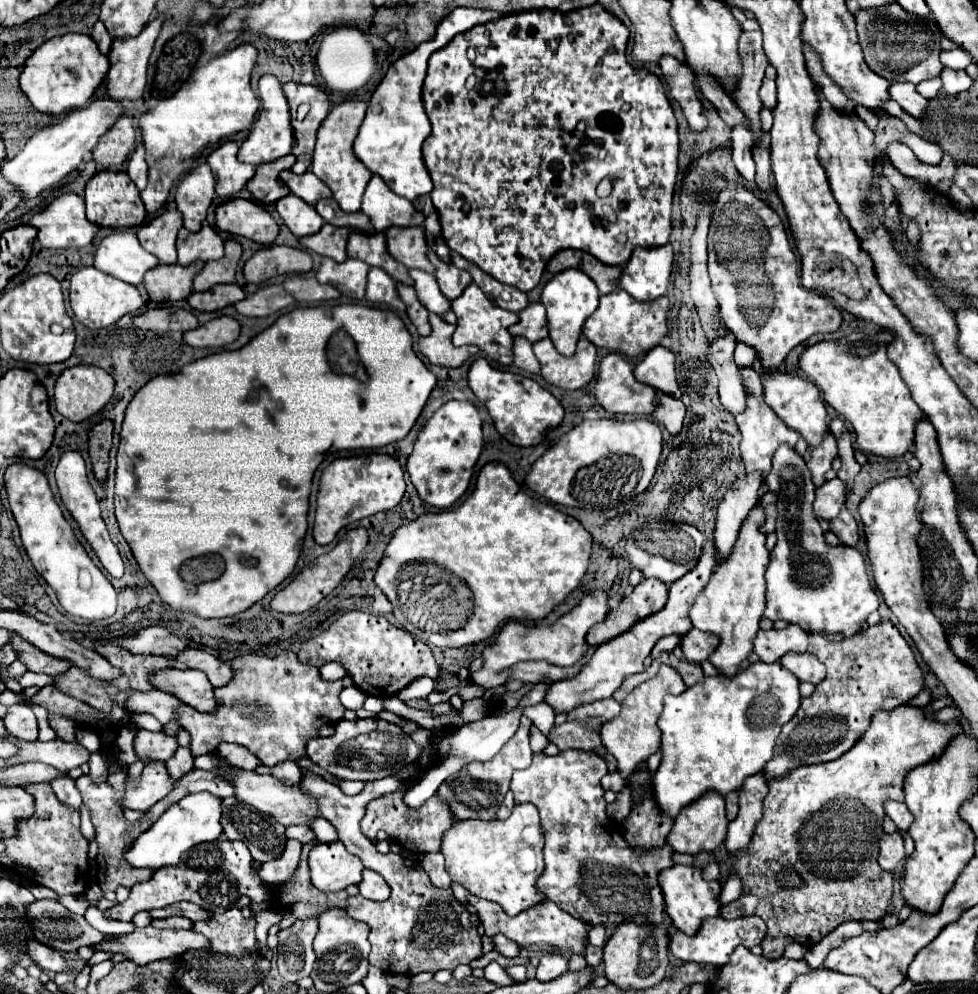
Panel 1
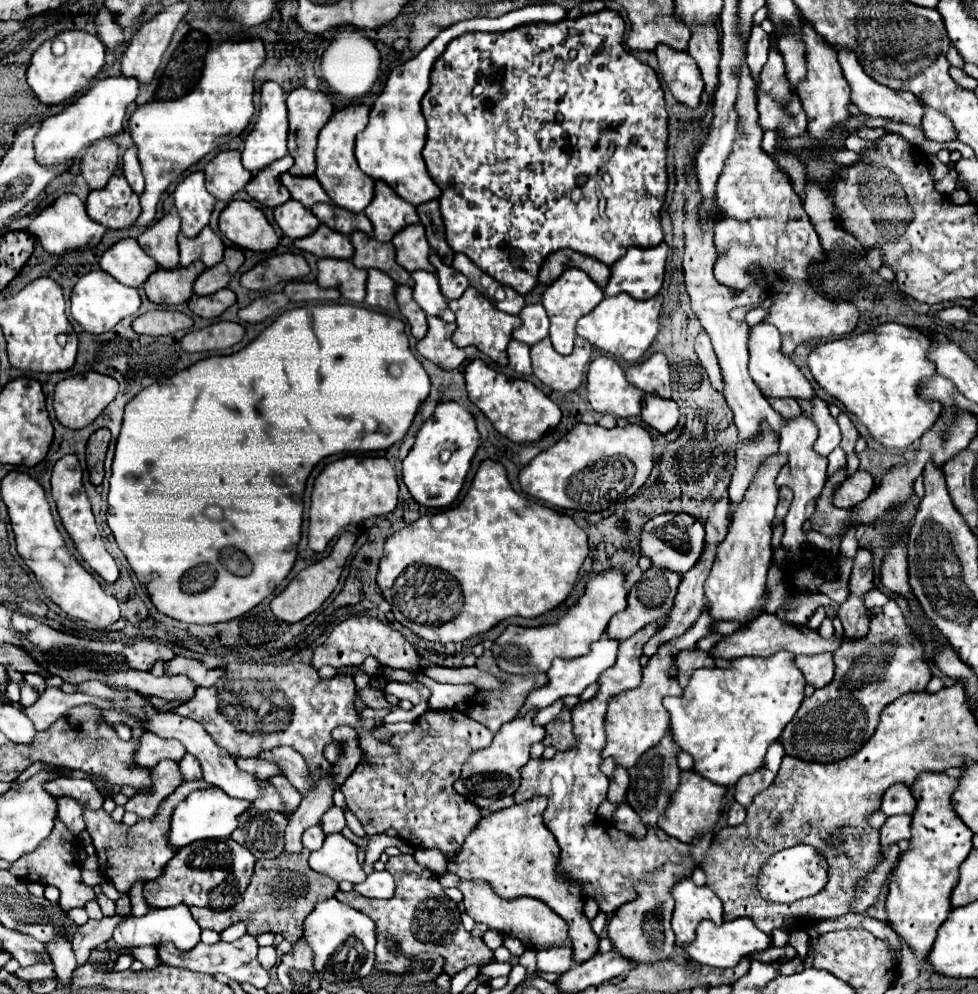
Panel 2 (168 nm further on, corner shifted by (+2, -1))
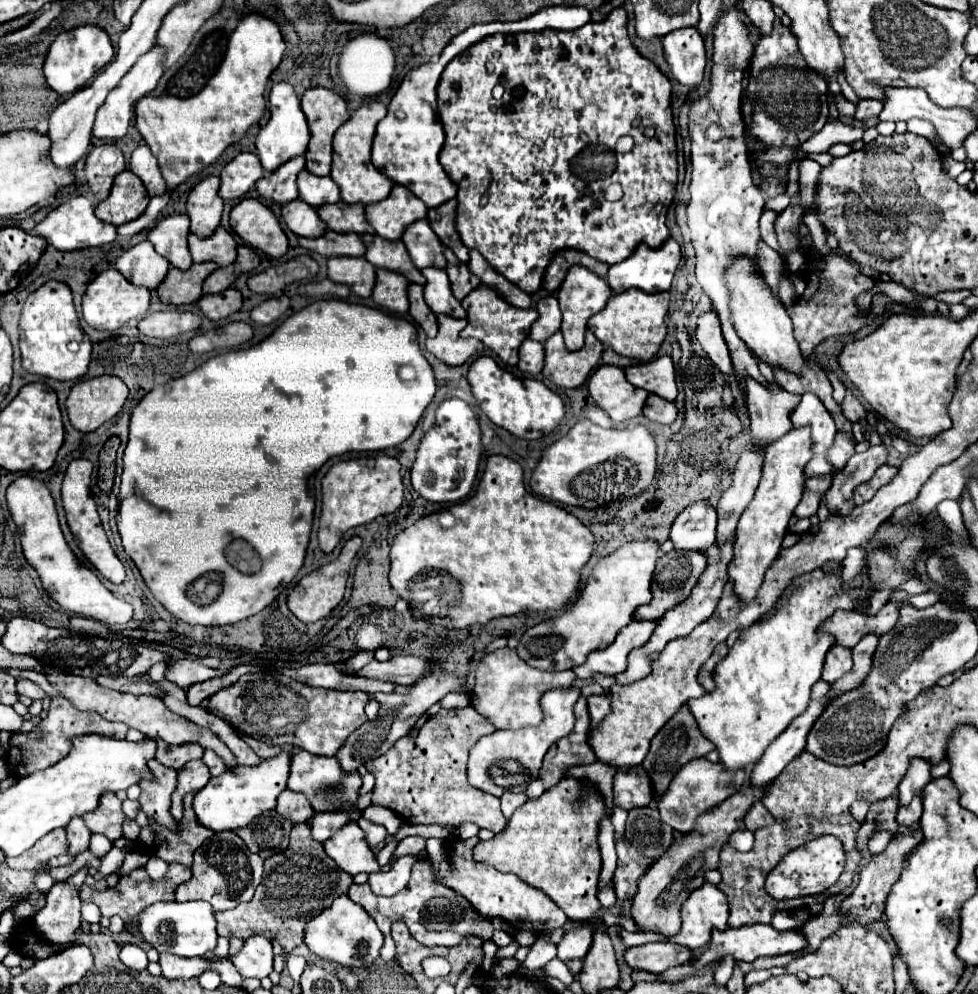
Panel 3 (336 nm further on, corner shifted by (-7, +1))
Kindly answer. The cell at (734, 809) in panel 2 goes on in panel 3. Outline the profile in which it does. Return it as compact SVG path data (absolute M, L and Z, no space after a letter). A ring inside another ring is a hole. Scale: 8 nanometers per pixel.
M755 802L751 808L753 808L753 810L749 810L749 812L747 812L747 816L745 816L747 830L755 832L757 828L761 828L761 826L767 826L767 824L773 824L773 822L775 822L775 820L773 820L773 816L765 810L765 806L763 806L761 802Z

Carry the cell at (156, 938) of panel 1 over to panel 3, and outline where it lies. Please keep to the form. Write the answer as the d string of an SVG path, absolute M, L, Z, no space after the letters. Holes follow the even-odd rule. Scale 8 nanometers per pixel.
M251 936L237 956L229 956L243 978L265 978L273 970L273 946L265 936Z

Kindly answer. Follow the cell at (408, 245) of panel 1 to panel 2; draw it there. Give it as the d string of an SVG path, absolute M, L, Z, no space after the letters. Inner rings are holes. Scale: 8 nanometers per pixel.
M412 224L408 228L402 228L392 238L392 244L396 248L396 260L402 268L406 268L408 272L414 270L434 272L434 266L428 262L430 244L426 240L422 224Z

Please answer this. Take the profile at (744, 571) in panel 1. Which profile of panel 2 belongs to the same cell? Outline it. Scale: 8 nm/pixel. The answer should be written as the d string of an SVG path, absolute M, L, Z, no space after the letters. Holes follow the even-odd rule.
M782 454L768 456L764 464L760 466L754 482L744 494L744 500L732 514L730 532L726 534L724 542L718 546L718 554L714 560L714 566L704 582L704 596L710 602L708 614L714 622L750 622L756 618L756 608L760 604L760 598L764 598L764 584L766 584L766 572L772 562L772 520L774 510L778 504L778 488L774 484L782 464L786 458Z

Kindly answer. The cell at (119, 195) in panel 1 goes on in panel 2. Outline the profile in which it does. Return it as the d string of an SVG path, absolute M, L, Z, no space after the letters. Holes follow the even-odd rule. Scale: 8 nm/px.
M114 174L100 190L92 190L86 198L86 210L92 220L106 228L128 228L140 216L138 194L132 192L122 174Z

